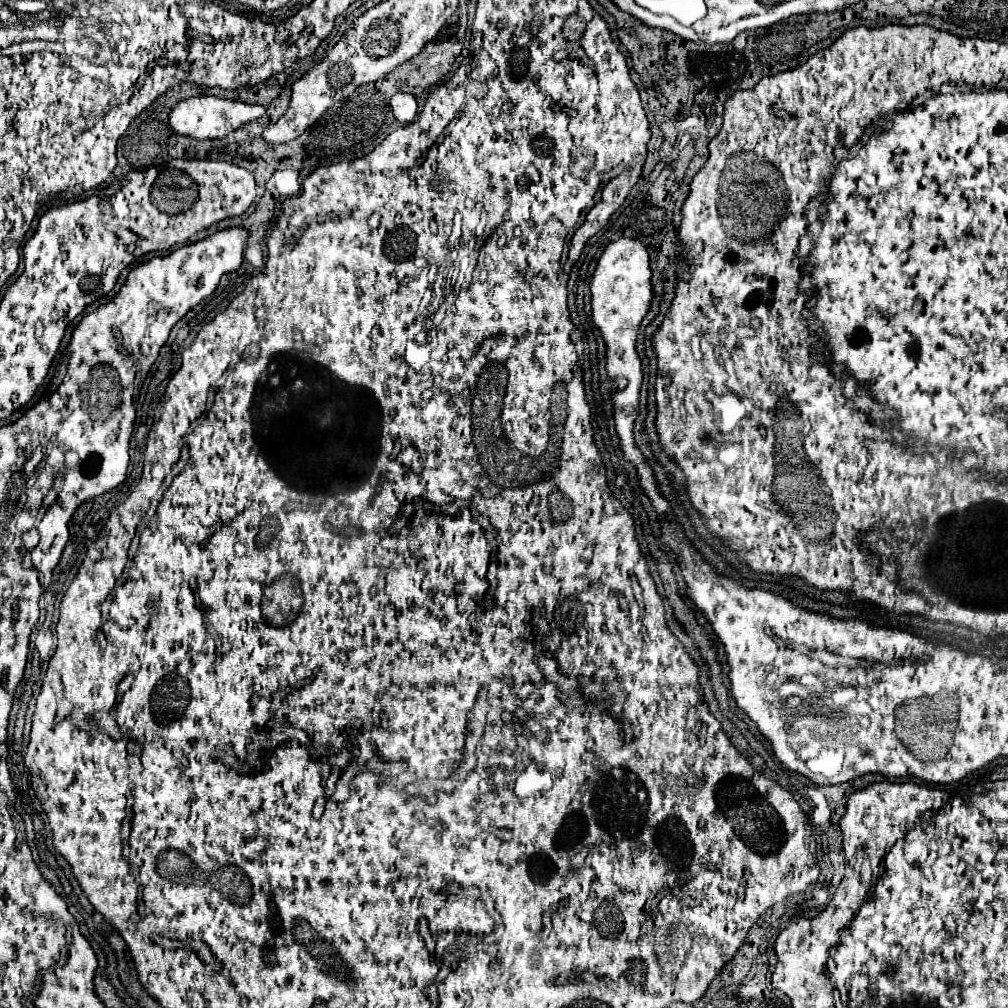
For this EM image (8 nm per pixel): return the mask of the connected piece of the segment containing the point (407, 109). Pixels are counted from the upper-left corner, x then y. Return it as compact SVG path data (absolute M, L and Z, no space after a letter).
M396 93L390 101L394 117L402 123L410 123L416 117L416 97L410 93Z

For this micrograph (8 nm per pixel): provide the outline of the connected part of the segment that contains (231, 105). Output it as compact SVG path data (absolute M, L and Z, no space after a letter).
M198 95L198 97L182 99L172 107L170 127L176 133L188 135L192 139L218 139L242 127L248 121L260 119L264 113L266 113L266 107L262 105L248 105L238 99L226 99L226 97L214 97L214 95Z

